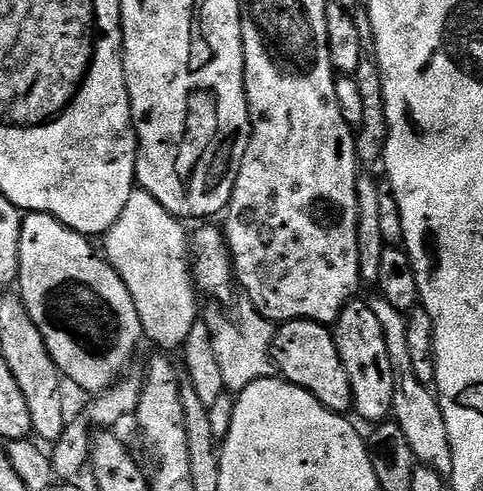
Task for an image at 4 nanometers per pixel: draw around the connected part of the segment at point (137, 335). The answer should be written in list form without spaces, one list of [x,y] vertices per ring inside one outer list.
[[[25,214],[20,224],[20,244],[18,245],[18,257],[20,258],[18,294],[22,302],[26,305],[26,309],[34,321],[34,325],[38,325],[38,333],[42,333],[42,337],[46,341],[46,349],[50,353],[52,360],[55,361],[61,376],[67,382],[69,379],[70,382],[77,383],[84,391],[99,393],[108,390],[109,387],[113,387],[127,372],[124,370],[131,365],[132,354],[135,353],[136,346],[142,343],[144,339],[144,330],[142,329],[142,321],[138,317],[138,309],[134,309],[134,297],[130,297],[130,289],[126,289],[122,277],[118,277],[118,273],[108,264],[107,258],[101,257],[98,251],[98,256],[96,256],[95,249],[88,243],[91,242],[85,236],[70,230],[66,225],[62,225],[52,215]]]

